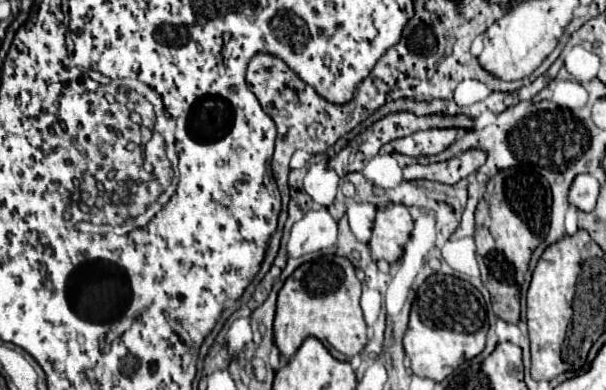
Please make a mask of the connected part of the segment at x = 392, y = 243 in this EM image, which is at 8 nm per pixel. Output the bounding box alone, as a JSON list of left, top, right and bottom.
[369,205,413,263]

